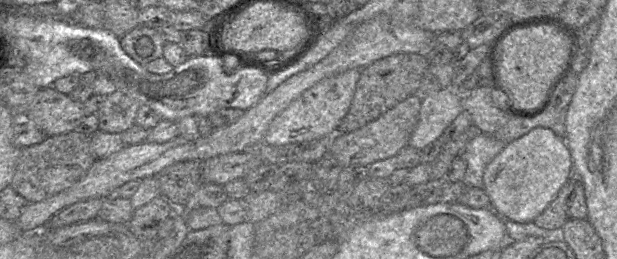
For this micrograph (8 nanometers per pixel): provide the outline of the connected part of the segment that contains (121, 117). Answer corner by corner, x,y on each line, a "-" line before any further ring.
116,90
104,97
96,114
98,130
106,133
121,133
135,123
139,103
131,97

